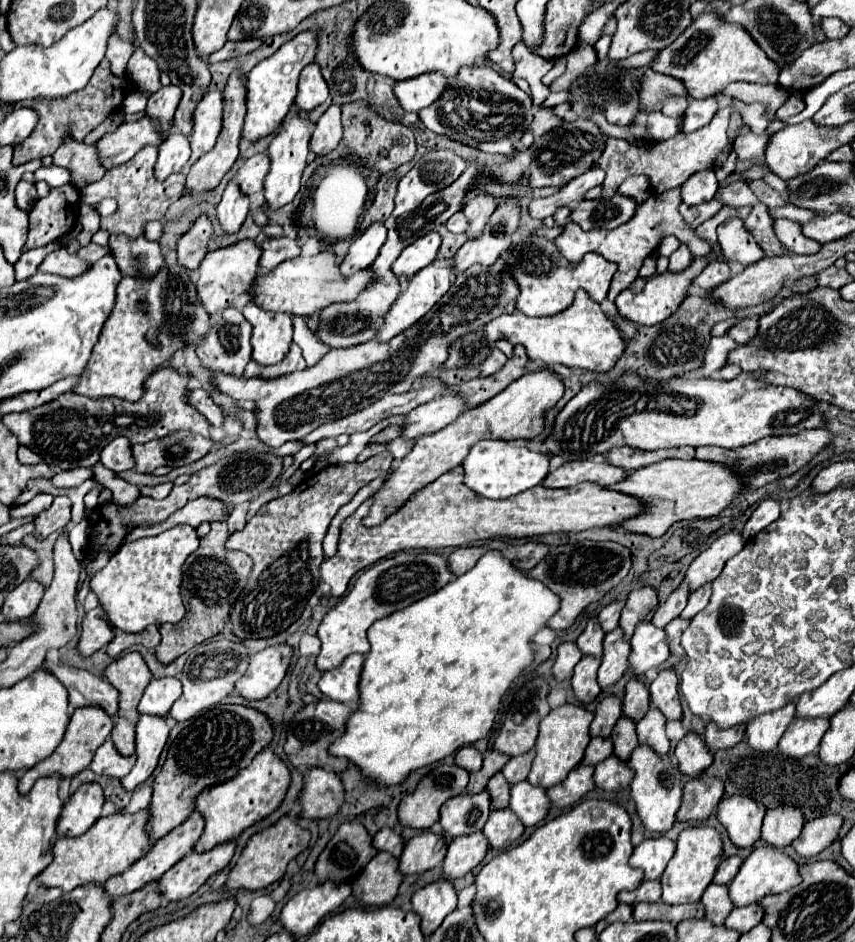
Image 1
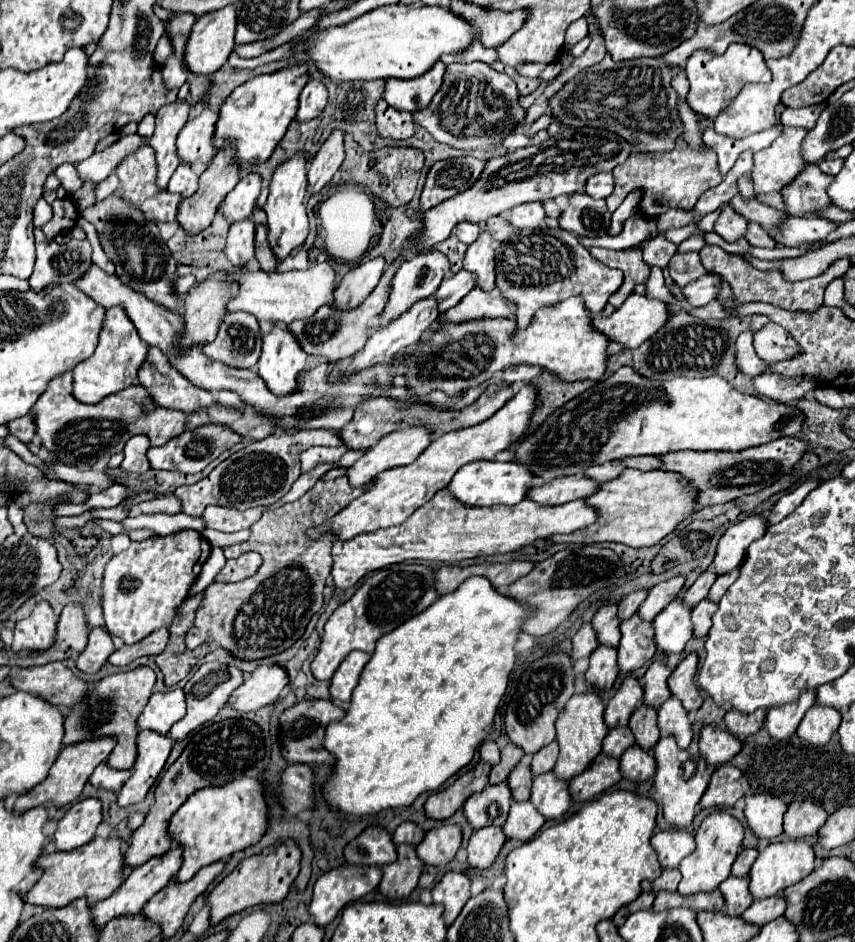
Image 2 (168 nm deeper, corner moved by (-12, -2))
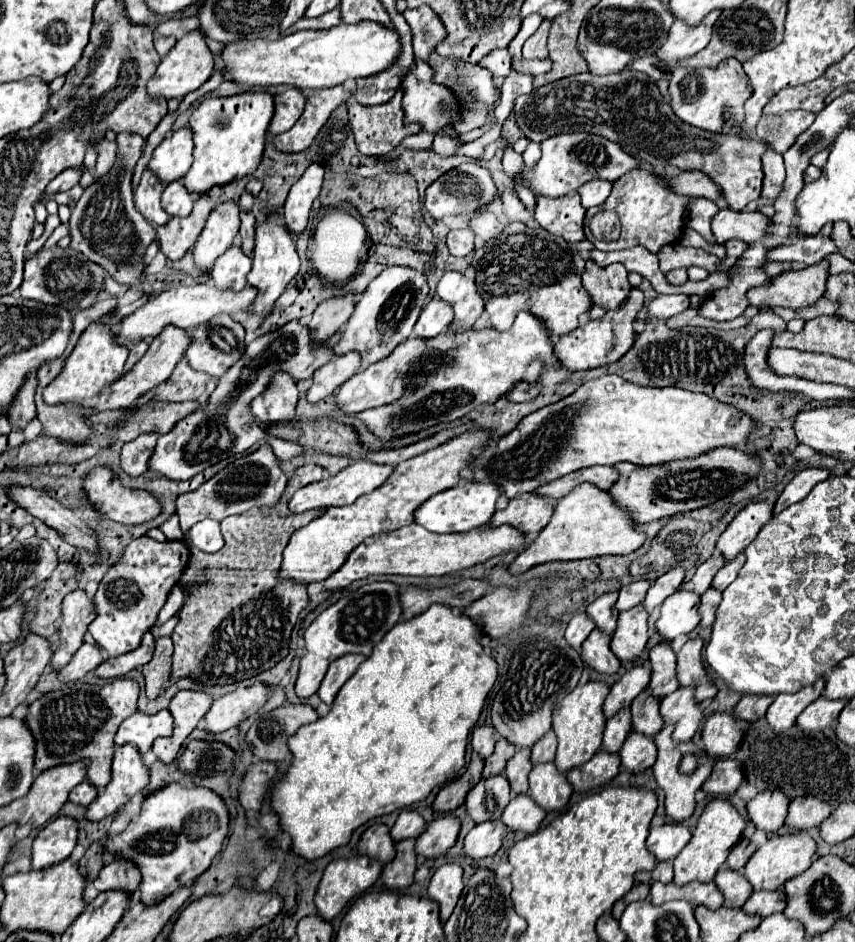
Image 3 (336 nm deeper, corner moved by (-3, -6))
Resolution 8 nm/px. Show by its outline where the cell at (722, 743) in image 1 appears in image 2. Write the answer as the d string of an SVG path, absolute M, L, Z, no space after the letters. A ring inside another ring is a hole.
M733 709L733 711L727 711L727 715L725 715L727 731L731 735L739 737L739 739L755 735L763 727L763 721L765 721L765 711L763 709L759 713L751 713L751 715L735 713L735 709Z

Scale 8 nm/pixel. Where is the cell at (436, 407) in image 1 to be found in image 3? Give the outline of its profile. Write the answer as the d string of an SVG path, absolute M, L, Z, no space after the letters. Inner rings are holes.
M366 459L354 461L346 469L342 469L338 475L326 477L326 479L322 479L318 483L310 483L310 485L298 489L292 495L292 499L288 501L288 507L290 507L292 513L304 513L304 511L310 511L310 509L326 509L326 507L336 507L336 505L350 505L358 497L362 497L366 493L372 493L376 487L380 487L392 471L394 471L392 465L378 465L378 463L372 463L372 461L366 461Z

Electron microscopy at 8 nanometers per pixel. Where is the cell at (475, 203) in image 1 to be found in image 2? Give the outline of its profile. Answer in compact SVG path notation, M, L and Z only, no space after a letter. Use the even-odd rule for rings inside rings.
M479 223L479 225L481 225L481 233L477 241L473 241L467 247L463 267L467 271L477 273L477 285L481 289L491 291L495 287L495 247L493 247L495 241L487 225L485 223Z

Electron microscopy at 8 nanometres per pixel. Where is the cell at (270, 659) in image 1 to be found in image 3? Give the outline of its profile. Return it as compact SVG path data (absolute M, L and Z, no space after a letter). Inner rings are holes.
M256 683L252 687L238 687L236 691L216 699L208 713L204 715L204 731L206 733L222 733L230 727L236 727L246 717L258 713L258 709L266 703L266 685Z

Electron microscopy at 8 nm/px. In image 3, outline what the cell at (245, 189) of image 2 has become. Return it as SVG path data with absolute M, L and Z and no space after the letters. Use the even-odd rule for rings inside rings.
M226 201L210 213L204 231L200 233L192 249L194 263L200 269L200 273L204 275L210 273L214 267L214 261L232 245L240 227L238 213L240 213L240 207L234 201Z

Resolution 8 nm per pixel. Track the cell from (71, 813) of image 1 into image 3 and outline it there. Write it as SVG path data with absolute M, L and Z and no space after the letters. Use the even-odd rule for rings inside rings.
M58 817L48 823L32 847L32 869L46 869L70 857L78 835L78 823L70 817Z

